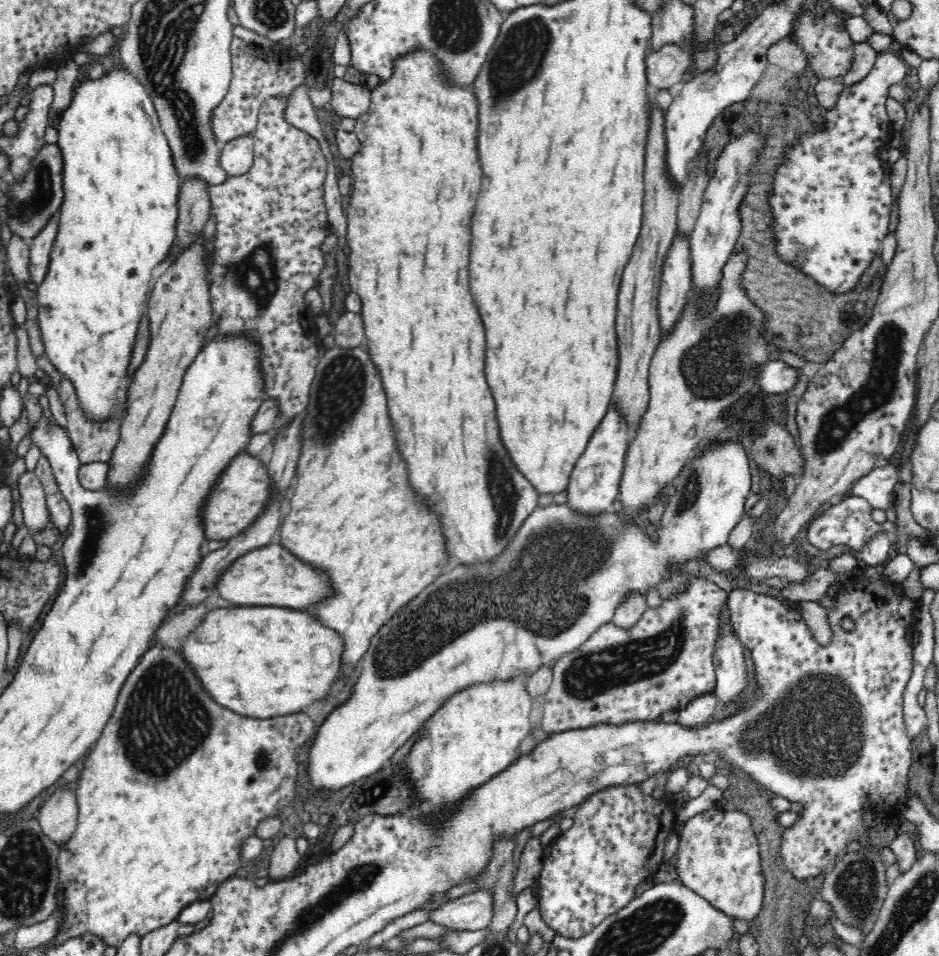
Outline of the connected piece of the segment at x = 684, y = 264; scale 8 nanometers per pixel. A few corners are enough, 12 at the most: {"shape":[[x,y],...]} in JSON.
{"shape":[[677,230],[663,260],[661,335],[692,289],[689,236]]}

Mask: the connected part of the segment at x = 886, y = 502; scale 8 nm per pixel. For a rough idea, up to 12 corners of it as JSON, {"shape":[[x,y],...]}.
{"shape":[[887,464],[852,484],[848,495],[873,509],[893,506],[898,468]]}

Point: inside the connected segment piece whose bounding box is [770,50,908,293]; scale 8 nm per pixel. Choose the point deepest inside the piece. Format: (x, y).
(831, 203)

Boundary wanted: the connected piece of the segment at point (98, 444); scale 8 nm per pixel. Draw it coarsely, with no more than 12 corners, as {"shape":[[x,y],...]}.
{"shape":[[69,381],[56,389],[81,464],[110,462],[120,424],[83,418]]}

